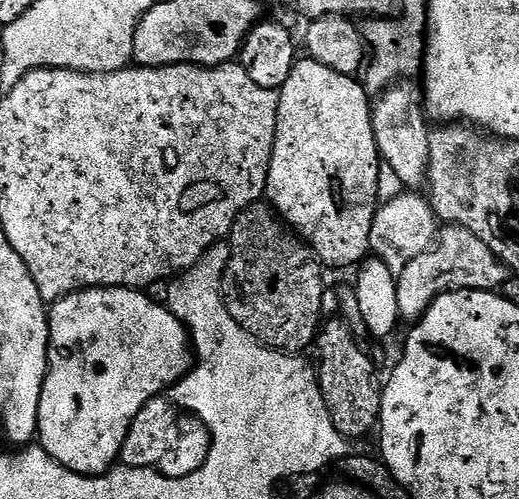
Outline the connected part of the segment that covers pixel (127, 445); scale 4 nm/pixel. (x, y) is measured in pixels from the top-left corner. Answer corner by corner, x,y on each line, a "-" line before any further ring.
159,395
153,397
134,417
122,444
120,461
133,469
154,469
165,477
181,479
188,472
186,457
201,458
209,448
209,429
197,417
180,411
173,400

